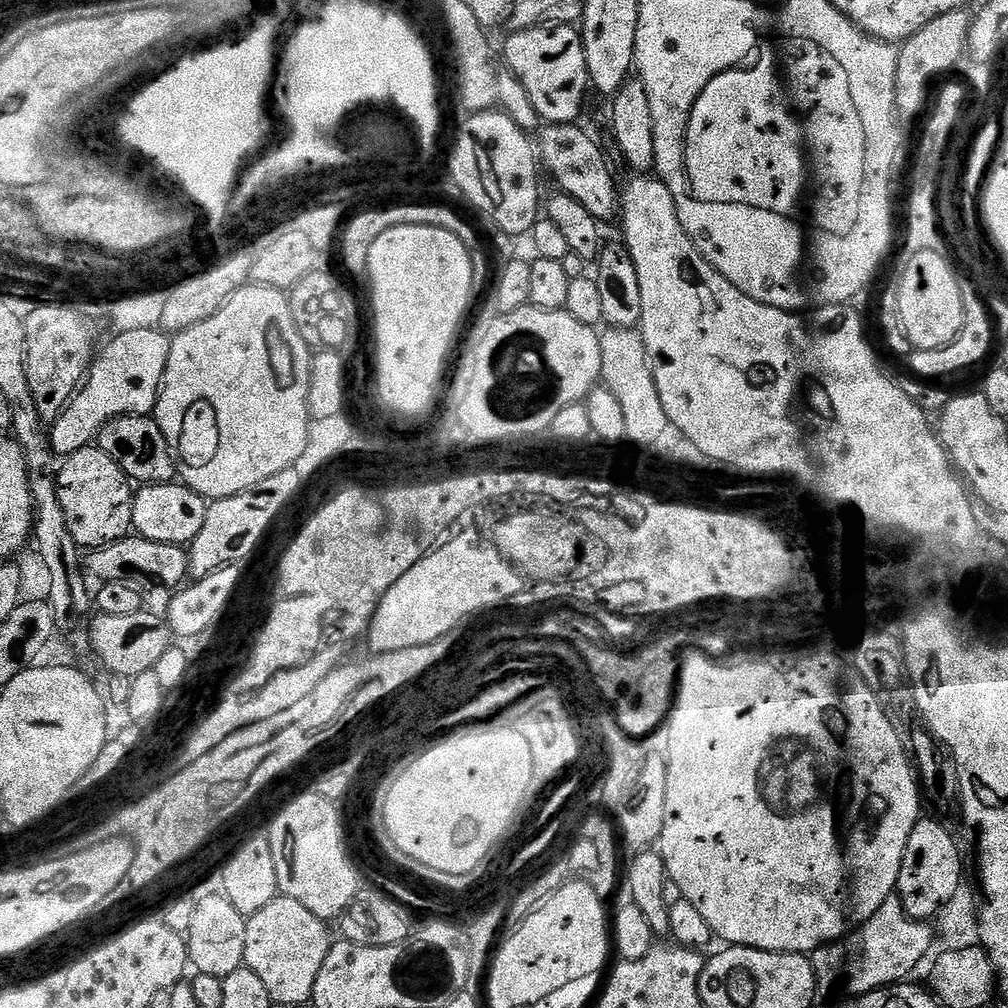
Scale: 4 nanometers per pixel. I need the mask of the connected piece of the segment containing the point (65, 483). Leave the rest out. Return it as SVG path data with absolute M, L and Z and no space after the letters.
M80 446L59 465L56 493L66 516L66 526L77 546L84 550L104 548L133 531L133 485L128 476L99 446Z

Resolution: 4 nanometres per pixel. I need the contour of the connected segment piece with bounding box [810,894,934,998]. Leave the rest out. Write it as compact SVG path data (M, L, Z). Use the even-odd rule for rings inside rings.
M892 895L878 906L866 923L852 929L842 942L823 944L811 953L816 990L821 997L855 998L880 988L907 981L934 944L934 928L923 920L912 920L906 914L900 897Z

